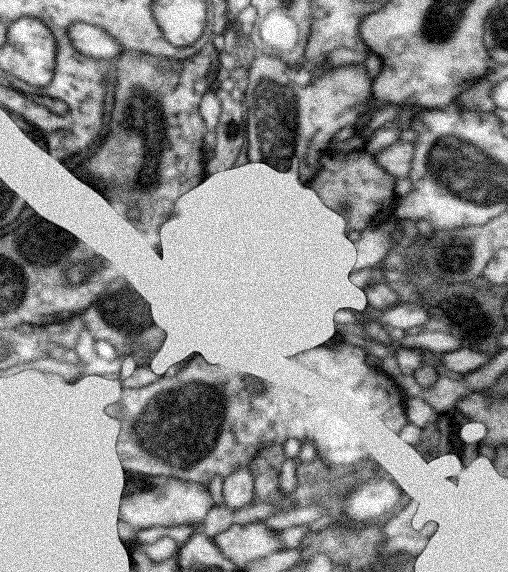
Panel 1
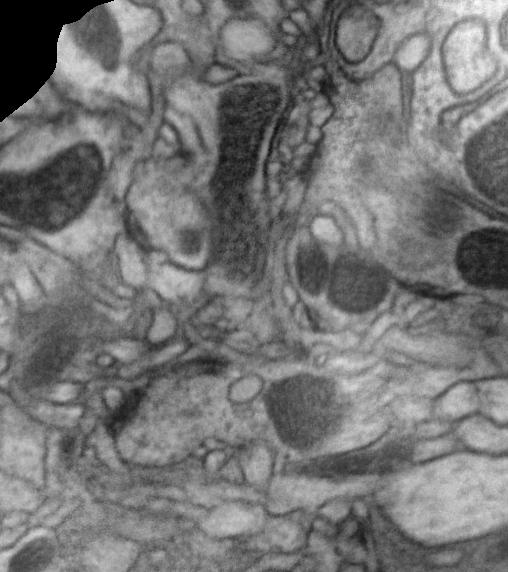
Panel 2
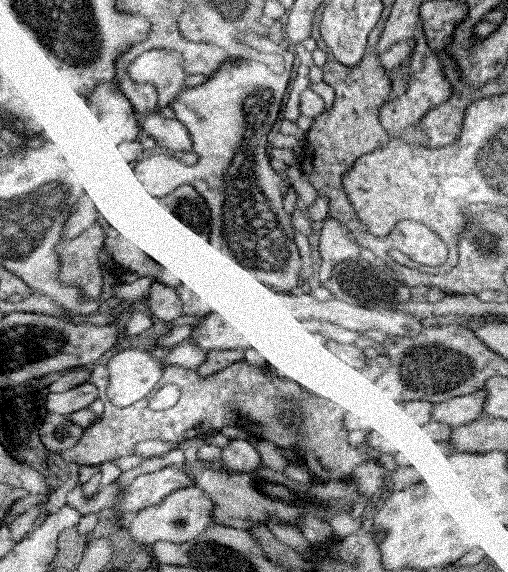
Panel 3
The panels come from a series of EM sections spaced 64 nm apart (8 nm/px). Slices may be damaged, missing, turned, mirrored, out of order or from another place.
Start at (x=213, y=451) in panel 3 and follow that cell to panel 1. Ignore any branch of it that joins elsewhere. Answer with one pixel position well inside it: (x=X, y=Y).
(x=287, y=478)

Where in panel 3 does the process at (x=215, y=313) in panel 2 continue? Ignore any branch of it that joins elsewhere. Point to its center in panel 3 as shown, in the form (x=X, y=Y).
(x=180, y=334)

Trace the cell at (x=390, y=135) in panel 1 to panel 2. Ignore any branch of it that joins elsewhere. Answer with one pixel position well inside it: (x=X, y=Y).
(x=142, y=145)

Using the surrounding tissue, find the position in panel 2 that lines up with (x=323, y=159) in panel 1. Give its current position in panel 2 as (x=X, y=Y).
(x=191, y=163)

